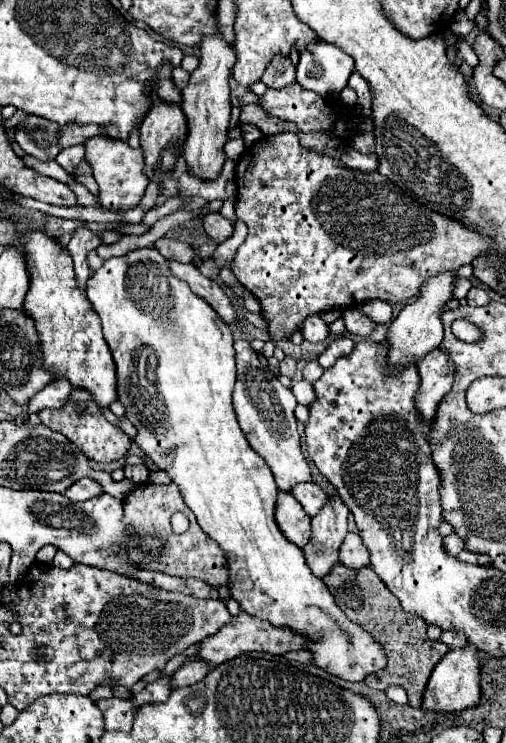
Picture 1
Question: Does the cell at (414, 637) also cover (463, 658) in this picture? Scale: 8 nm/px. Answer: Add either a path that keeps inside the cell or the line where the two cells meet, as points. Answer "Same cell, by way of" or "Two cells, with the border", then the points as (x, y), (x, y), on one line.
Two cells, with the border (421, 708), (422, 698), (431, 673), (439, 664), (439, 661), (447, 655), (448, 650), (450, 650)

